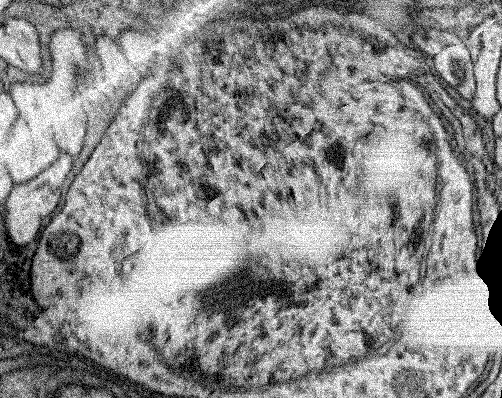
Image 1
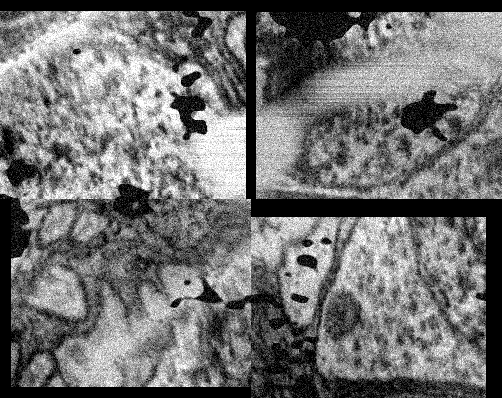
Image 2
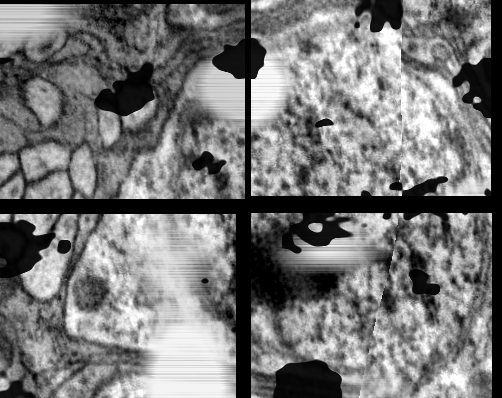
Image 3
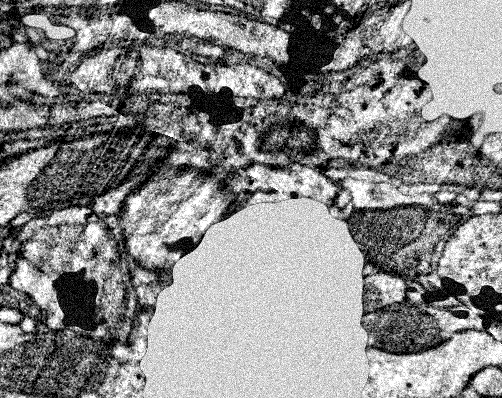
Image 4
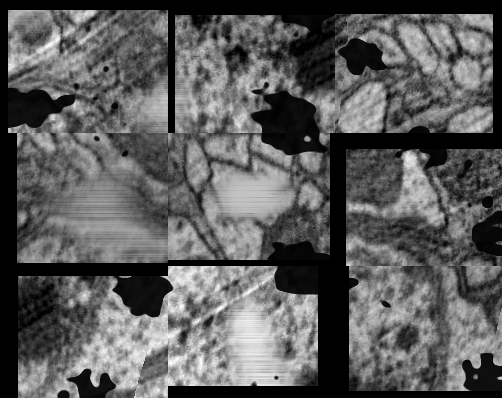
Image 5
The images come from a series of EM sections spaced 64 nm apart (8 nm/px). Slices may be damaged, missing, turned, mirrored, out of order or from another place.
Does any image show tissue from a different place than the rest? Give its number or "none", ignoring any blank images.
4

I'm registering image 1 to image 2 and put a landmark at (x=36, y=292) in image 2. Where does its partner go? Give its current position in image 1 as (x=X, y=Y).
(x=2, y=46)

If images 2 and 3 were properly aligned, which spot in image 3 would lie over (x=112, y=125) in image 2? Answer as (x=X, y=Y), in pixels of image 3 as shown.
(x=359, y=91)

